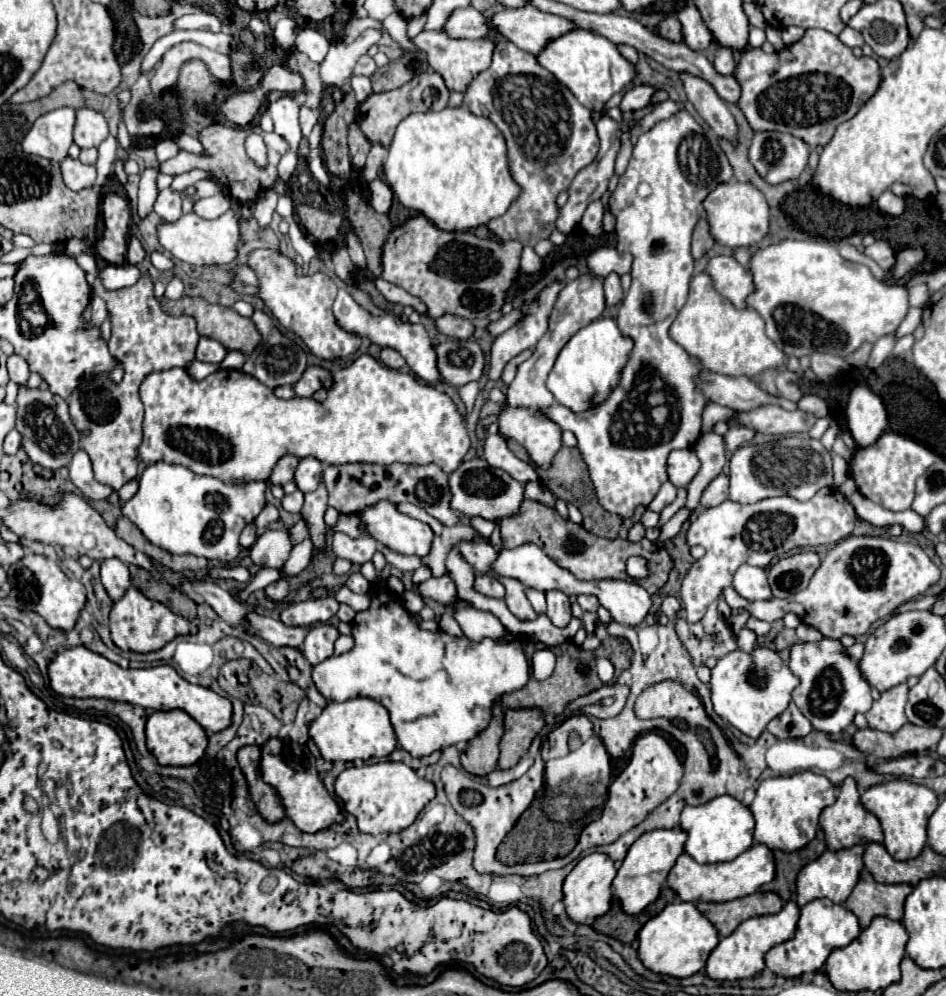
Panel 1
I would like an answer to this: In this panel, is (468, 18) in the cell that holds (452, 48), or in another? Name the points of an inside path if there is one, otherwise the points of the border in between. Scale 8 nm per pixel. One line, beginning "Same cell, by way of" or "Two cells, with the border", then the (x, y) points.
Two cells, with the border (443, 30), (448, 34), (448, 37), (451, 37), (452, 39), (476, 40), (486, 37)

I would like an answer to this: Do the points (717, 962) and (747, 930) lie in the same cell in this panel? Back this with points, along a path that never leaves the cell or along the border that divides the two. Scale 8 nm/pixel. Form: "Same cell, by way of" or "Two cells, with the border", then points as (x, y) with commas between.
Same cell, by way of (728, 971), (739, 956), (740, 930)

